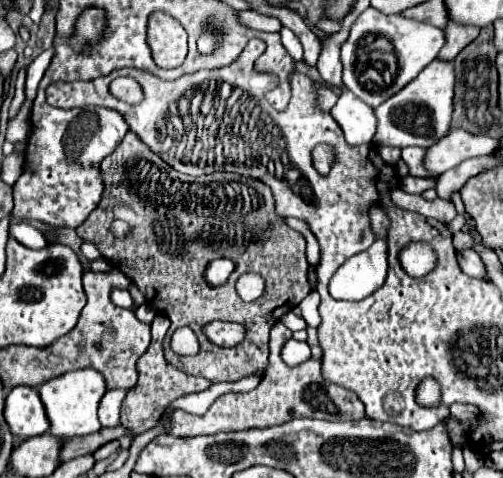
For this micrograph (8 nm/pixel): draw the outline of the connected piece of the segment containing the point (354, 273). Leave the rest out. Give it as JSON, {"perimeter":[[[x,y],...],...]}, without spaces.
{"perimeter":[[[374,207],[372,213],[370,213],[370,217],[372,217],[374,233],[378,235],[378,241],[376,241],[368,251],[354,255],[354,259],[352,259],[352,265],[354,265],[354,267],[350,267],[350,259],[348,259],[348,261],[332,275],[328,289],[331,296],[335,299],[362,300],[374,293],[378,287],[382,287],[382,283],[384,283],[384,279],[386,279],[388,263],[386,263],[386,241],[384,241],[384,235],[386,235],[386,229],[388,229],[388,219],[386,219],[386,215],[384,215],[384,211],[382,211],[380,207]]]}

